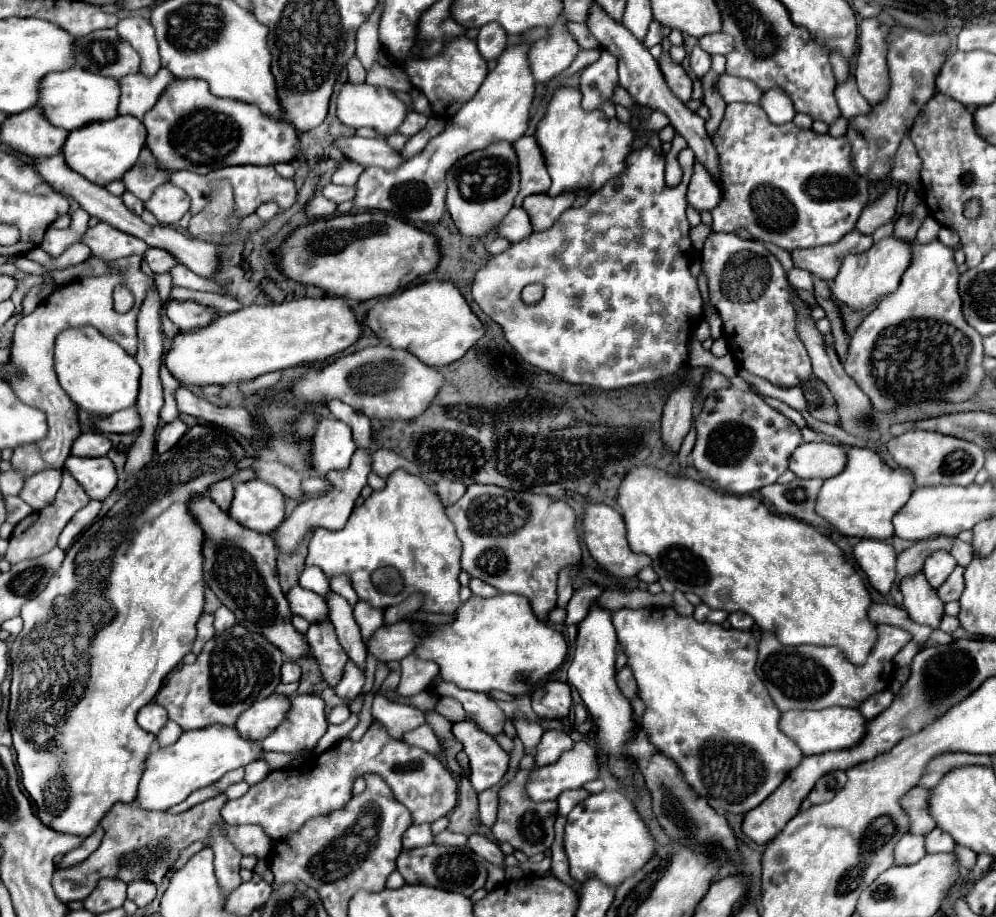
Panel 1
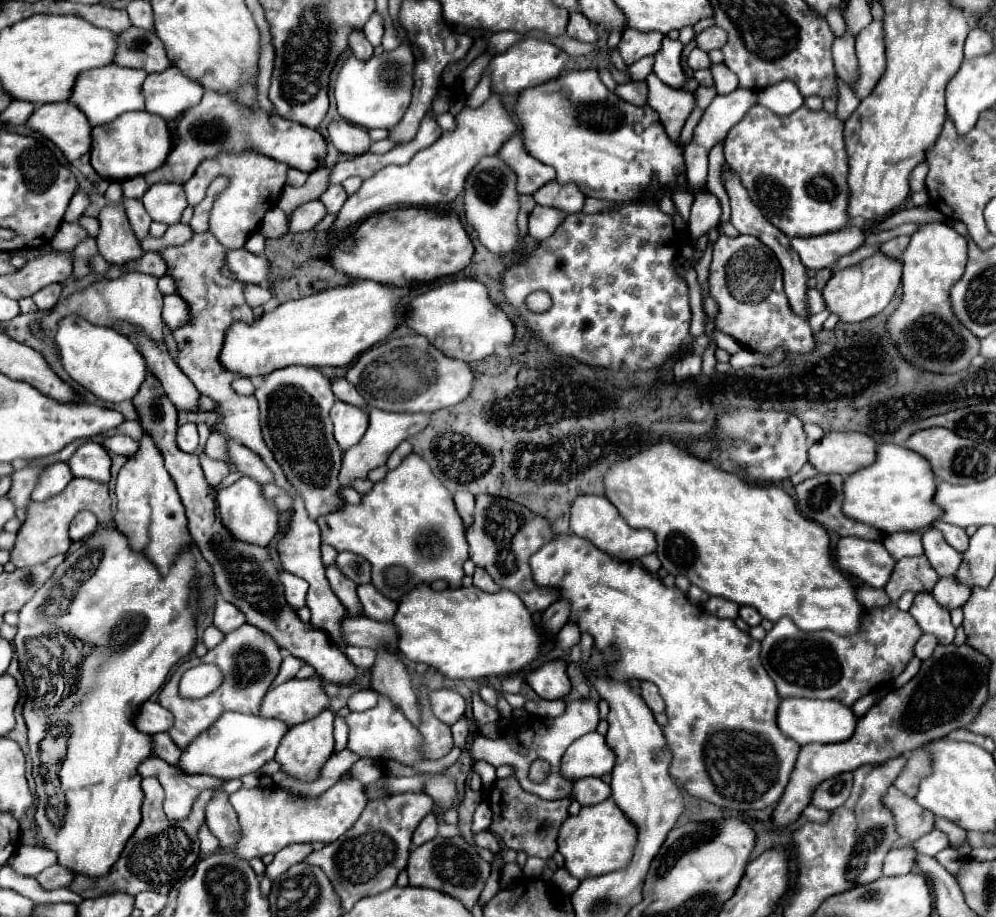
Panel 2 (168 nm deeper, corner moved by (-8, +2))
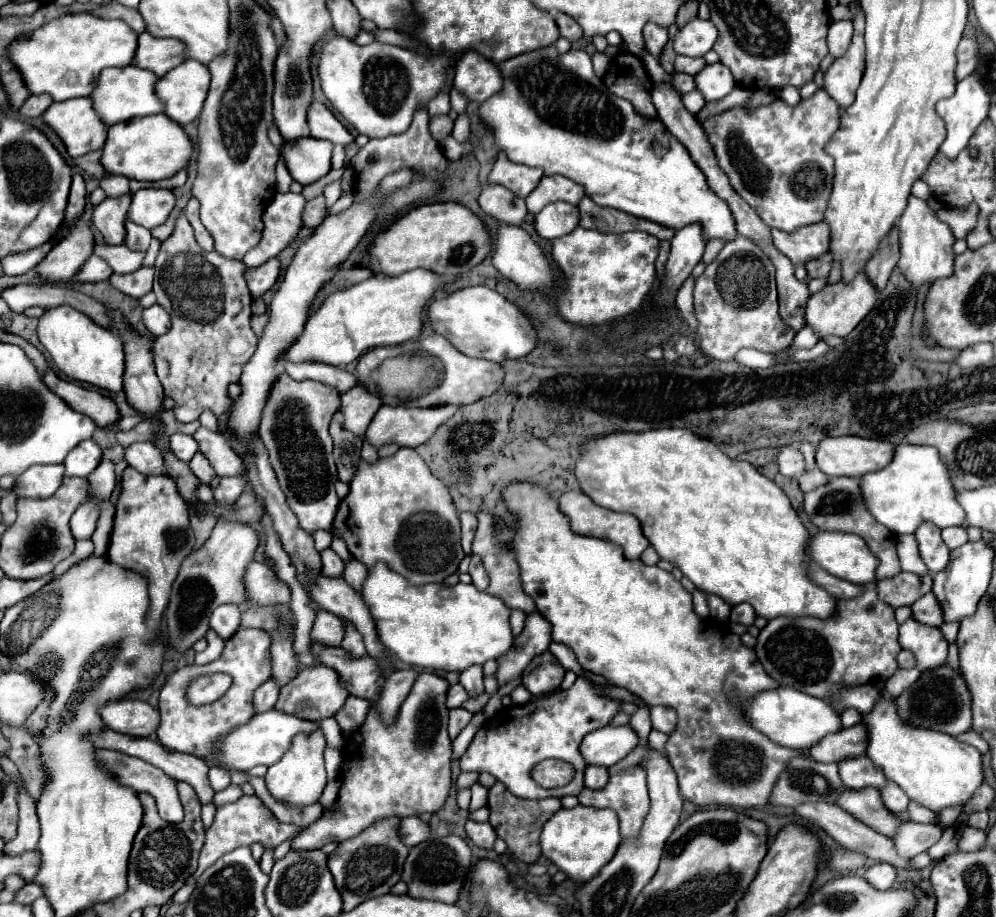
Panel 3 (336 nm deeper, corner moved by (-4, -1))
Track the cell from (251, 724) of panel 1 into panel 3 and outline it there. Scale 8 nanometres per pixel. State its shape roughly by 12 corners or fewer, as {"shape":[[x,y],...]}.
{"shape":[[302,668],[276,710],[320,722],[350,694],[336,670]]}

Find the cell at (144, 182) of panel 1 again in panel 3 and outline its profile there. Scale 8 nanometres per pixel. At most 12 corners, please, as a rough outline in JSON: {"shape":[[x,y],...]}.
{"shape":[[106,176],[100,188],[106,196],[130,192],[128,178]]}

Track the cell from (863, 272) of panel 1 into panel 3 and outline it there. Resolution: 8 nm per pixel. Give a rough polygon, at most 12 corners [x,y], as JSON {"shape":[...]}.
{"shape":[[858,272],[810,296],[804,316],[820,338],[844,338],[878,290]]}

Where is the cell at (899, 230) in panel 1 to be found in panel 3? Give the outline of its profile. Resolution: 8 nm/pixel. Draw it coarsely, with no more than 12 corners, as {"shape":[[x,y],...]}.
{"shape":[[880,244],[864,274],[884,290],[900,256],[896,244]]}

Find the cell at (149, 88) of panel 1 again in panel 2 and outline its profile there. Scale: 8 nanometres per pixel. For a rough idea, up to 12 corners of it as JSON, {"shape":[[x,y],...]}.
{"shape":[[176,67],[150,73],[146,111],[166,121],[196,105],[204,87]]}

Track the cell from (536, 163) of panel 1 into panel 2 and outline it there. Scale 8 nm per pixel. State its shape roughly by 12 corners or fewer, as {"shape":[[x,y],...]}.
{"shape":[[520,133],[500,157],[518,175],[518,193],[532,195],[554,181],[554,169],[526,153]]}

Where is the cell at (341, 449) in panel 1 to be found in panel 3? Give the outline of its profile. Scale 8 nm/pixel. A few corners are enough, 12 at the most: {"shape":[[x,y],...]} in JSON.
{"shape":[[356,382],[342,394],[346,428],[364,436],[380,406],[380,396]]}

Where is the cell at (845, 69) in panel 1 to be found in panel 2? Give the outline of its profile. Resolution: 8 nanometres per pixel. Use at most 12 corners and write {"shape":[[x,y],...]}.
{"shape":[[832,11],[826,17],[832,33],[844,37],[848,33],[842,13]]}

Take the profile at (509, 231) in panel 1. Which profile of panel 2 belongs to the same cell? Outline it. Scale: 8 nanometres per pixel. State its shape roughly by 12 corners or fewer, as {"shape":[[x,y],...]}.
{"shape":[[536,205],[528,233],[542,241],[564,221],[564,213]]}

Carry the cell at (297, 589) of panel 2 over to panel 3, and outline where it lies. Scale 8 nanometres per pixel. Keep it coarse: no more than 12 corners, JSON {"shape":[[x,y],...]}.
{"shape":[[252,560],[244,586],[258,606],[288,604],[290,588]]}

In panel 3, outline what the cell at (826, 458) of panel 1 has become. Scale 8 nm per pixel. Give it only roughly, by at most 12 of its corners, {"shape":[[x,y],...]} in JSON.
{"shape":[[824,438],[816,464],[830,478],[886,468],[888,440]]}

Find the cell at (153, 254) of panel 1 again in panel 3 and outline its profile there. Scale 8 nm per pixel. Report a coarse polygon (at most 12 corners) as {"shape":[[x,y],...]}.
{"shape":[[154,268],[112,274],[110,284],[132,298],[152,290]]}

